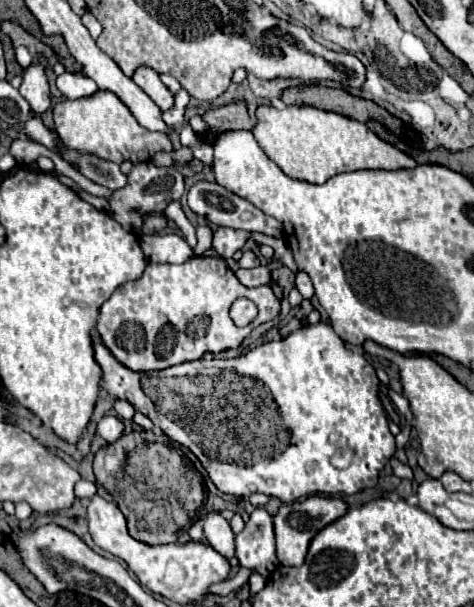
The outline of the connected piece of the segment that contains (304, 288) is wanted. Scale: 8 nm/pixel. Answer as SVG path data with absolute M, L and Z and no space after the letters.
M298 272L298 274L296 274L296 288L298 288L298 292L300 292L306 300L312 300L314 288L312 288L312 282L310 282L310 278L308 278L306 272Z

